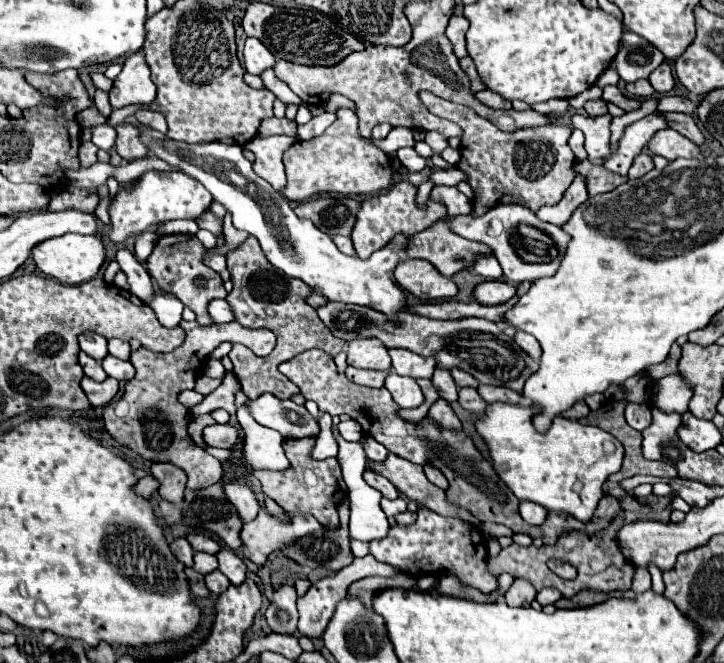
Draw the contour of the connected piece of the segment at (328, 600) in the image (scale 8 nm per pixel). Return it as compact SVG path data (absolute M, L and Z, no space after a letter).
M370 554L364 556L364 558L354 558L352 564L348 564L346 568L342 568L340 572L336 572L332 576L326 576L326 578L318 580L316 584L310 586L310 590L302 598L298 598L298 612L300 612L298 632L308 636L308 638L318 638L322 634L322 630L328 626L328 622L330 622L330 618L336 610L336 604L346 596L346 588L354 580L360 580L360 578L366 578L366 576L398 576L398 574L402 574L402 570L390 566L388 562L378 562Z

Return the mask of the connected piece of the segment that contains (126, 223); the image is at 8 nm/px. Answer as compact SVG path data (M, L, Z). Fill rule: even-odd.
M150 170L142 174L132 186L120 186L118 194L110 200L110 234L108 238L112 242L124 242L130 236L138 236L146 232L150 226L166 220L176 218L188 218L198 220L200 214L204 214L212 204L212 196L200 182L194 178L188 178L180 172L156 172Z

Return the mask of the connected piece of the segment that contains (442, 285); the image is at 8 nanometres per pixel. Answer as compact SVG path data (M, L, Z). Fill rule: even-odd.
M402 260L394 270L394 278L402 290L422 300L446 300L458 292L458 286L426 260Z

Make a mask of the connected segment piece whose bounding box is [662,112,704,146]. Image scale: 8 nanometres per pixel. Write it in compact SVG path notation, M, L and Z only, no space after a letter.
M664 112L662 116L666 118L666 122L668 122L668 126L670 126L670 128L678 130L678 132L680 132L682 136L686 136L688 140L692 140L692 142L694 142L694 144L698 144L698 146L702 146L702 144L704 144L704 136L702 136L702 132L698 130L696 120L694 120L690 114Z

